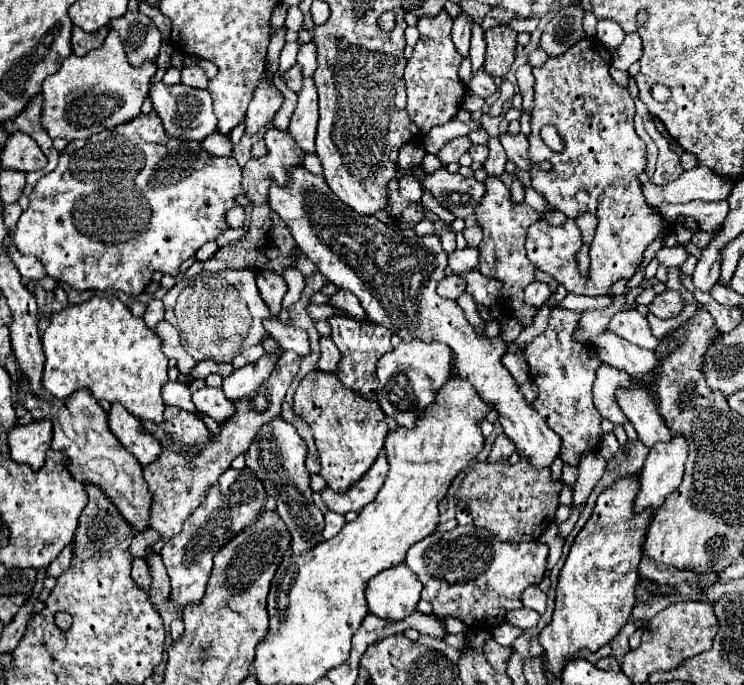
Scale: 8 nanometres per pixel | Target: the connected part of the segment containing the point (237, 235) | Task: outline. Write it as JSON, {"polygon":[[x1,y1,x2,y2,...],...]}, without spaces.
{"polygon":[[230,229,230,231,222,233,222,235,218,235,218,237,216,237,216,243,218,243,220,247,226,247,226,245,232,245,232,243,240,241,244,235,246,235,246,229]]}

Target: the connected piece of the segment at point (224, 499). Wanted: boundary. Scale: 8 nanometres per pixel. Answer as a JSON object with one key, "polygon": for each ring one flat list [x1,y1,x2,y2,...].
{"polygon":[[230,467,220,475,218,483,208,489,202,505,184,521,184,529,176,537,166,541,166,545,162,547,160,557,168,569,172,603,184,609,186,605,194,605,204,597,206,581,212,569,212,557,228,541,232,541,238,533,242,533,246,525,254,525,254,521,258,521,258,517,266,509,266,499,268,493,264,491,262,481,254,477,252,469,244,467,236,471]]}

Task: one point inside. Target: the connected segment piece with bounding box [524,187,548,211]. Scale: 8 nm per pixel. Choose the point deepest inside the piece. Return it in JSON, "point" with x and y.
{"point":[533,199]}

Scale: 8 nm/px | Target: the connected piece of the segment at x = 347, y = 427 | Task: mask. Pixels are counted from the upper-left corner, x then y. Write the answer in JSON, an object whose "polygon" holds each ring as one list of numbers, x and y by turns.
{"polygon":[[310,371,294,393,294,413,310,425,320,453,320,475,334,491,348,489,372,467,388,435,388,425,378,401,358,397,358,393,338,381,336,373]]}

